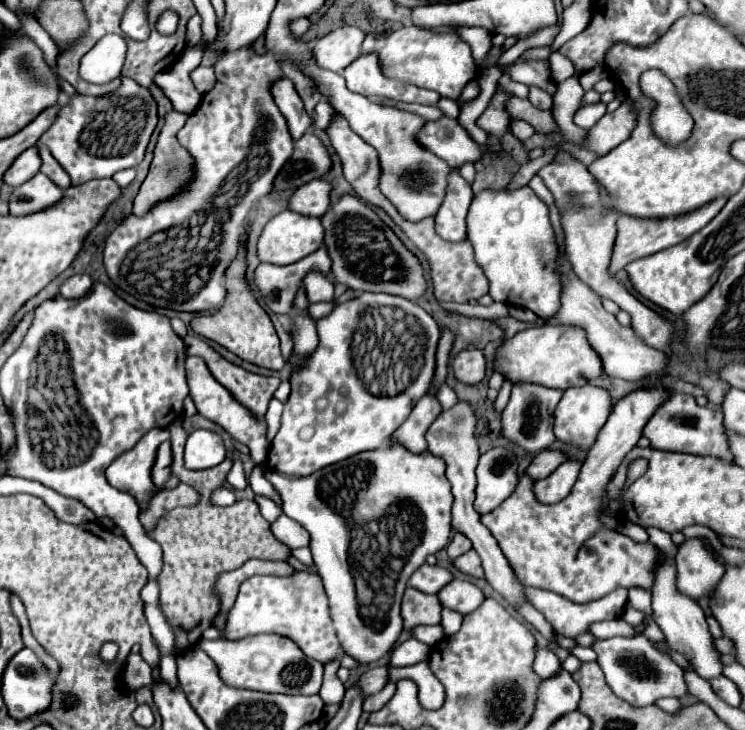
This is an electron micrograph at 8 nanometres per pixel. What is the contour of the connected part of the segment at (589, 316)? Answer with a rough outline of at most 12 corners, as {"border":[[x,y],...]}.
{"border":[[566,257],[562,307],[550,325],[578,327],[610,377],[638,381],[666,367],[606,313]]}

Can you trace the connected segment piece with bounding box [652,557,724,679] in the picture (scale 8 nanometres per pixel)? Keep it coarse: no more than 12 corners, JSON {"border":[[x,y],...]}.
{"border":[[666,557],[652,587],[654,621],[704,679],[724,671],[702,607],[676,591]]}

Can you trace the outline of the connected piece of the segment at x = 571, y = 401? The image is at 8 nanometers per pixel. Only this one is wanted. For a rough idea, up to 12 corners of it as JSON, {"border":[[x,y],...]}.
{"border":[[604,387],[566,389],[554,435],[589,451],[612,409]]}

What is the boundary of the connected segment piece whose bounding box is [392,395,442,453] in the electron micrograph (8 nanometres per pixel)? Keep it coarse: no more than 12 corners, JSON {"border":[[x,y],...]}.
{"border":[[424,395],[392,439],[414,453],[426,451],[424,433],[442,413],[432,395]]}

